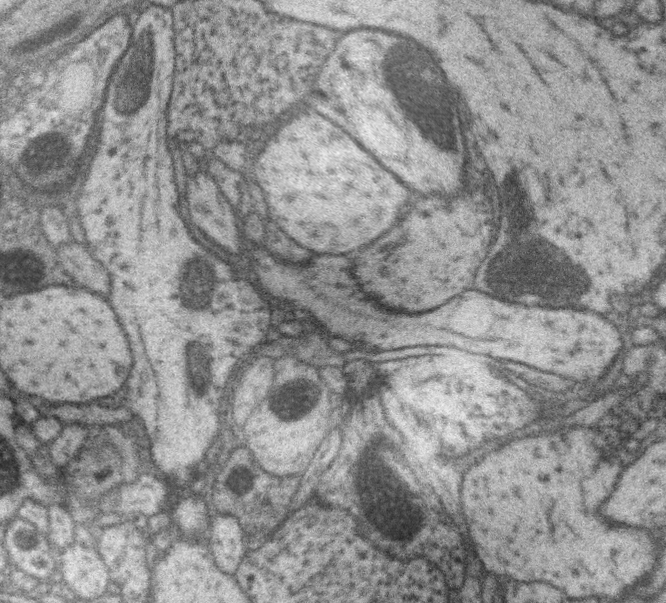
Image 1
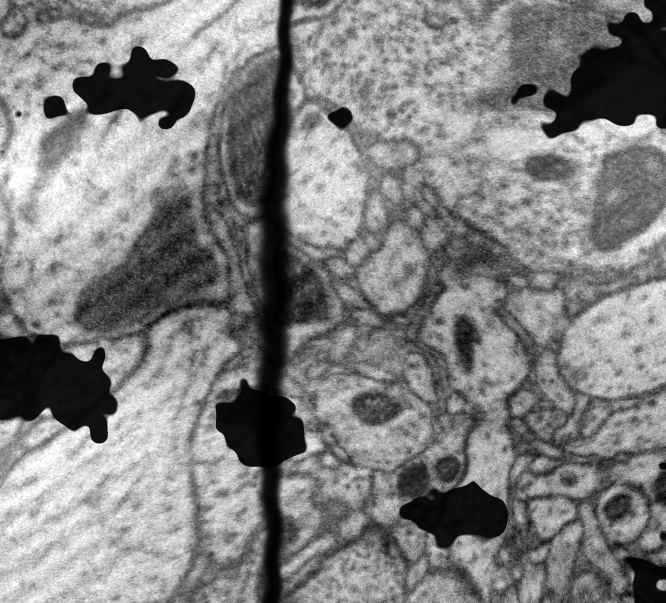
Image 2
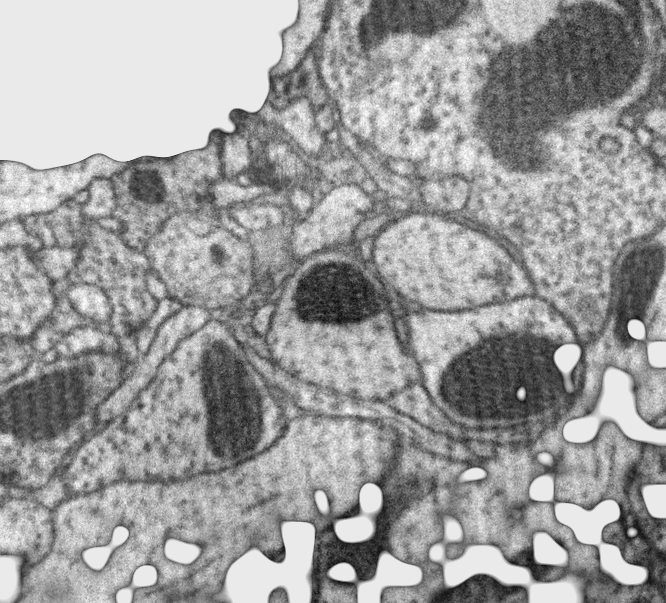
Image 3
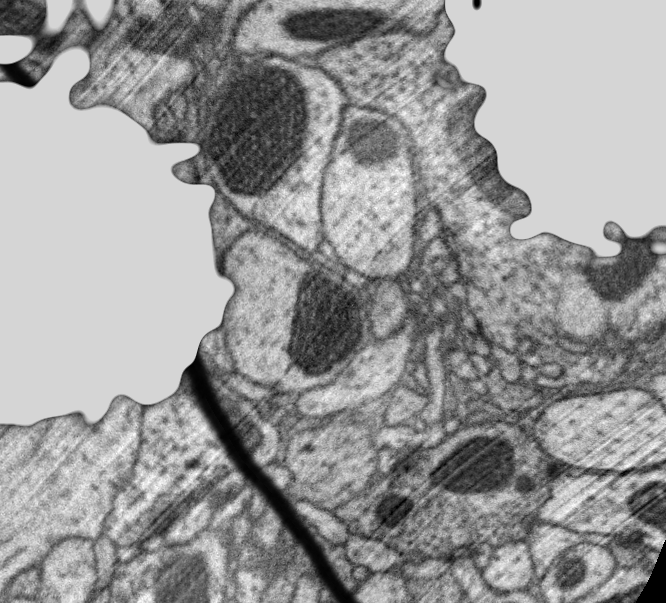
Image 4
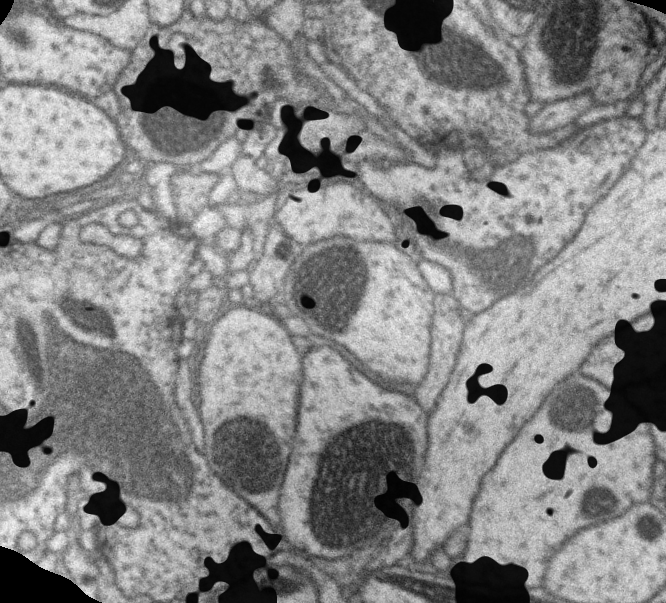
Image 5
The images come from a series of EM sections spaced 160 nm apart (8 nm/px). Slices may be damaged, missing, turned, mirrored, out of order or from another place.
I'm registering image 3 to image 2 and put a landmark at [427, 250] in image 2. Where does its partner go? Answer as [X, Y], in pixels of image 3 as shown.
[365, 181]

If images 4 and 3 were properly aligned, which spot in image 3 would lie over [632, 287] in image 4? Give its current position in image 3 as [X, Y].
[429, 4]

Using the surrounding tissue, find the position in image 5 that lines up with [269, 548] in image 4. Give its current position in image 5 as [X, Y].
[460, 69]

